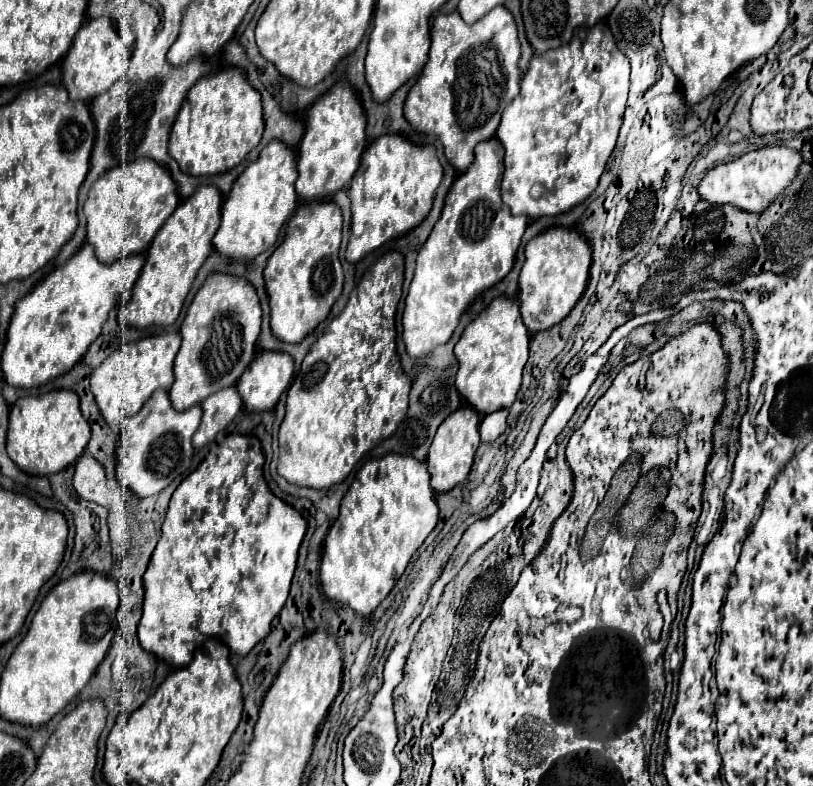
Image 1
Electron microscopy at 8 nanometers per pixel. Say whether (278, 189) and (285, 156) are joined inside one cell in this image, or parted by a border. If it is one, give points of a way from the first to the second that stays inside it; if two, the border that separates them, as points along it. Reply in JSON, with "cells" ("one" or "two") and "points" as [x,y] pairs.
{"cells":"one","points":[[277,185],[269,167]]}

